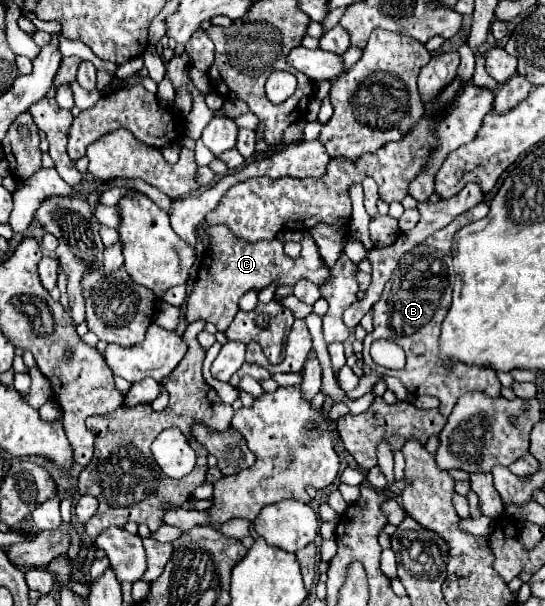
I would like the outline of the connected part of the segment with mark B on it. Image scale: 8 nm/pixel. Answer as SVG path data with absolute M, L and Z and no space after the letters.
M482 202L482 204L474 206L474 208L470 208L468 212L460 214L458 218L454 218L448 226L444 226L444 228L438 230L438 232L434 232L434 234L428 236L422 244L418 244L412 252L408 252L408 254L404 254L404 256L400 258L398 268L396 268L396 272L392 272L392 278L388 280L382 298L380 298L380 300L374 304L374 308L372 308L372 310L374 310L374 332L364 338L364 364L368 364L368 366L374 366L374 364L376 364L372 362L372 358L370 358L370 344L372 344L374 340L386 338L386 340L392 340L392 342L396 342L398 346L404 348L406 364L402 370L392 370L392 372L398 372L398 374L393 377L398 377L401 382L404 378L404 386L405 382L408 382L408 390L410 390L412 394L418 396L436 396L436 398L440 400L440 412L442 412L444 416L448 416L448 414L452 412L452 408L456 406L458 398L464 396L464 394L468 394L468 392L482 392L482 394L488 394L488 396L492 396L492 398L502 398L502 394L500 394L502 384L500 384L496 372L492 372L490 368L476 368L476 366L474 366L474 368L472 368L472 366L468 368L468 366L462 366L462 364L444 364L444 362L440 360L440 356L438 356L440 324L442 324L442 320L444 320L444 316L446 316L446 312L448 312L448 308L450 308L452 286L454 286L454 278L456 278L456 272L454 272L454 268L452 268L452 254L450 254L450 252L452 252L452 238L454 238L454 234L456 234L458 228L462 228L462 226L466 226L466 224L470 224L470 222L476 222L476 220L484 218L486 214L488 214L488 206Z

